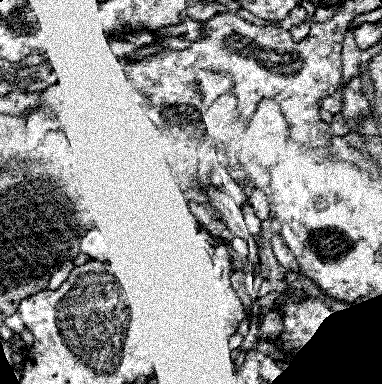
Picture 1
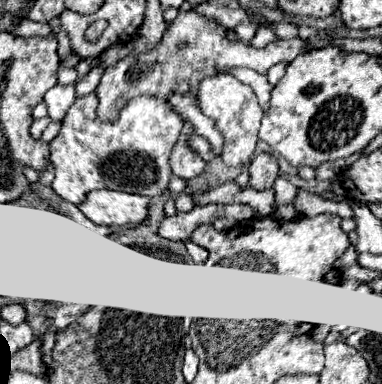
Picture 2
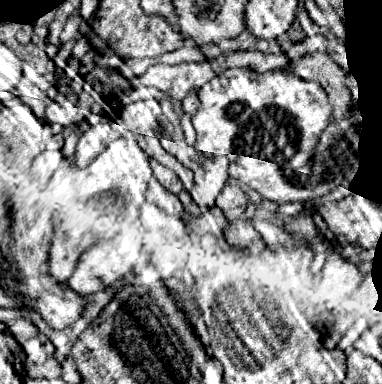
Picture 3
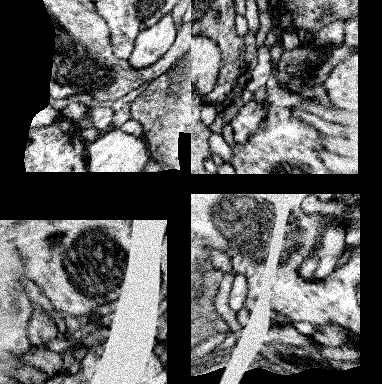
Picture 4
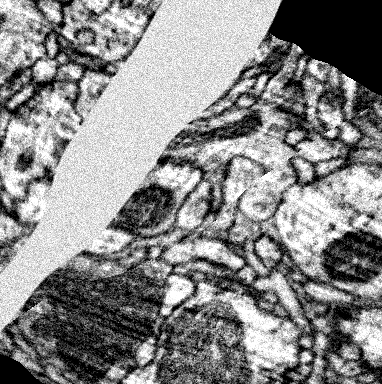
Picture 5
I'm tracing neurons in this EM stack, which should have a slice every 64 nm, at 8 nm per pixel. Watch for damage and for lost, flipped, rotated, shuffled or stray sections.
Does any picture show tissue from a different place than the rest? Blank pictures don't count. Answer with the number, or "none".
none

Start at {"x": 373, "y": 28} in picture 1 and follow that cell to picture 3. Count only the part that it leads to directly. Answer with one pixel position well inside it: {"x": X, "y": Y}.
{"x": 118, "y": 27}

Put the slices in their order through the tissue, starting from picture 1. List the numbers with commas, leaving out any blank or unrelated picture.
1, 5, 2, 3, 4

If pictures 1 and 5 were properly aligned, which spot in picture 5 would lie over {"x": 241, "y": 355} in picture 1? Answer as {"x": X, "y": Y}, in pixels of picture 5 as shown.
{"x": 316, "y": 365}

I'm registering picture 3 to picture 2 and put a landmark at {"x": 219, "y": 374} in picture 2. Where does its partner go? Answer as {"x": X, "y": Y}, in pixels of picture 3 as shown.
{"x": 247, "y": 379}

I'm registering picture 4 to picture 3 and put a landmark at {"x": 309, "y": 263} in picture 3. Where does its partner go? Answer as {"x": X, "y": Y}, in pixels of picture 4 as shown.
{"x": 162, "y": 371}

